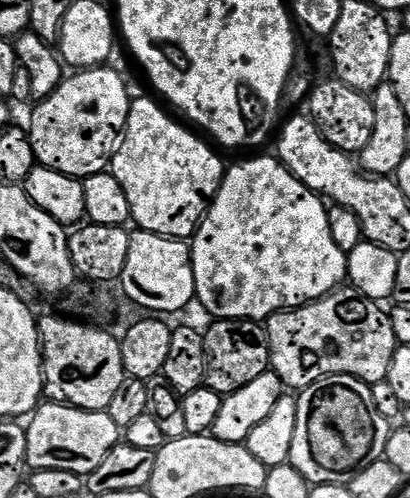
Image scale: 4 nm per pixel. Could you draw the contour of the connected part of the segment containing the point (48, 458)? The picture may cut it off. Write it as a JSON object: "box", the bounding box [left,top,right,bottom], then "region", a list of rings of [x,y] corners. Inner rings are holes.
{"box":[26,401,120,477],"region":[[[46,401],[29,416],[26,427],[28,453],[26,466],[31,472],[65,469],[89,477],[104,462],[104,457],[120,442],[120,428],[108,411],[85,411],[67,403]]]}

